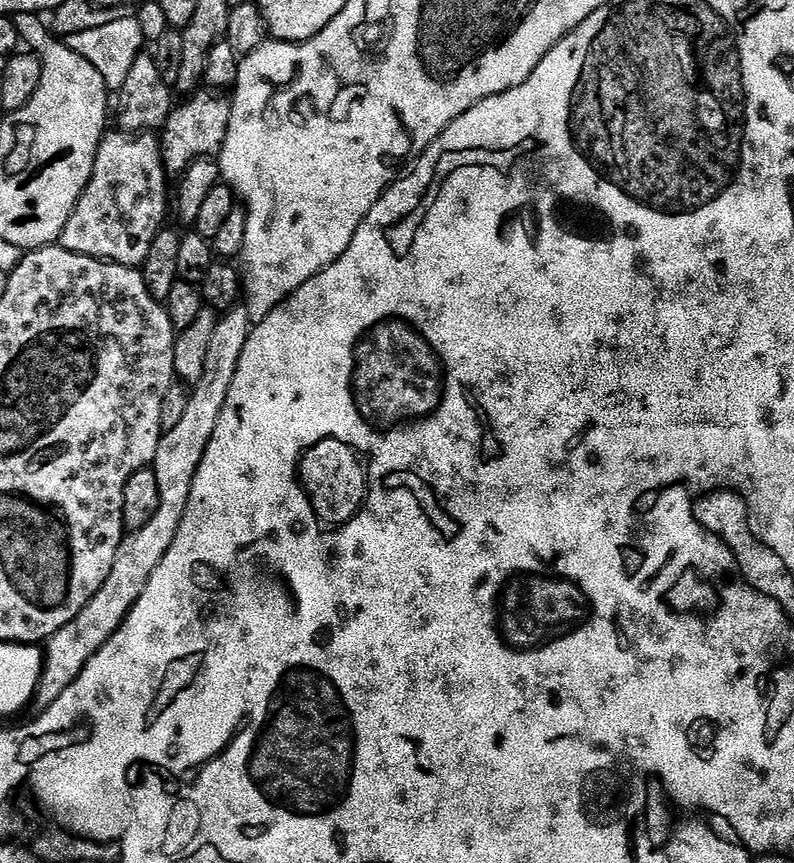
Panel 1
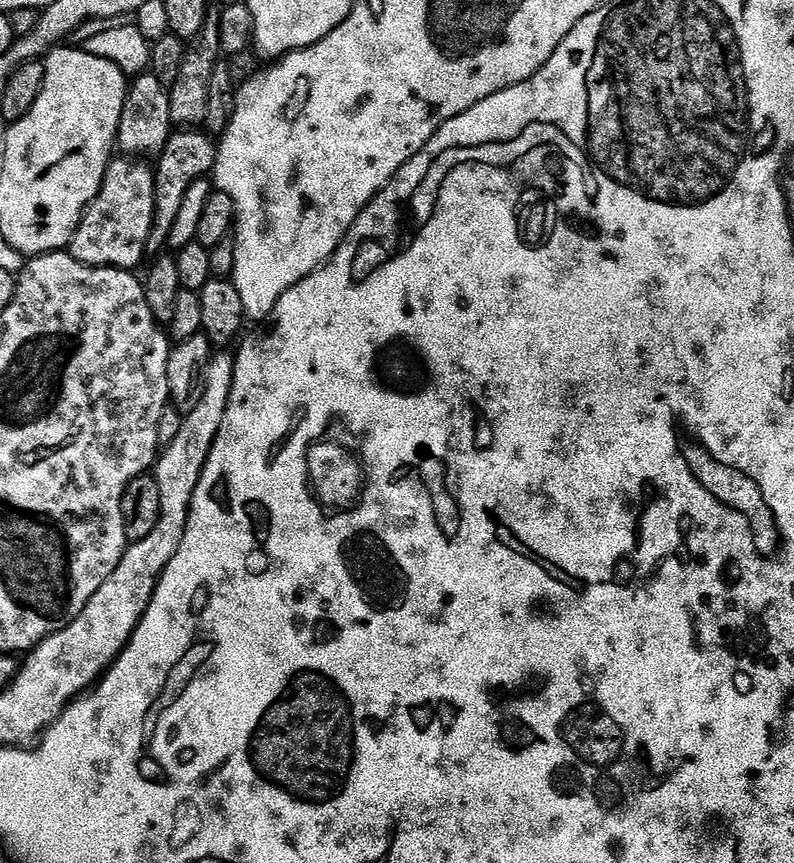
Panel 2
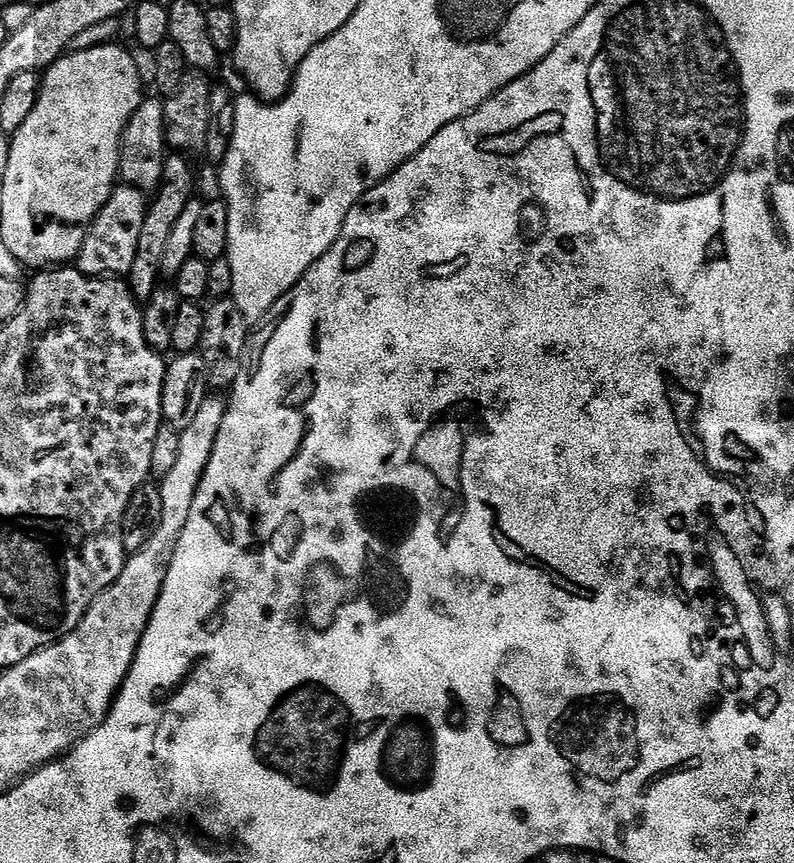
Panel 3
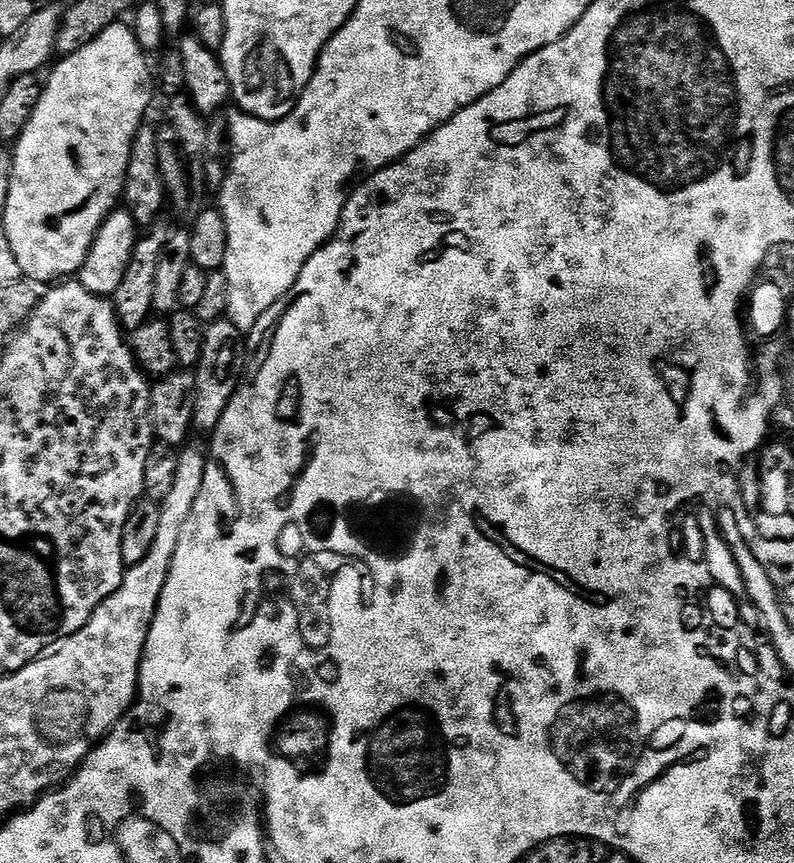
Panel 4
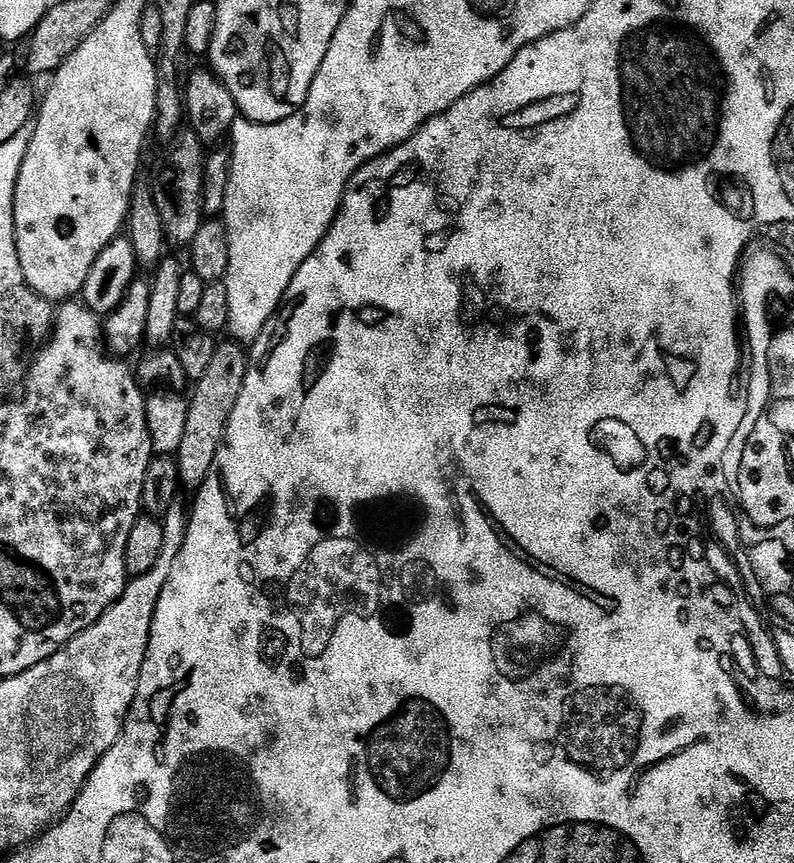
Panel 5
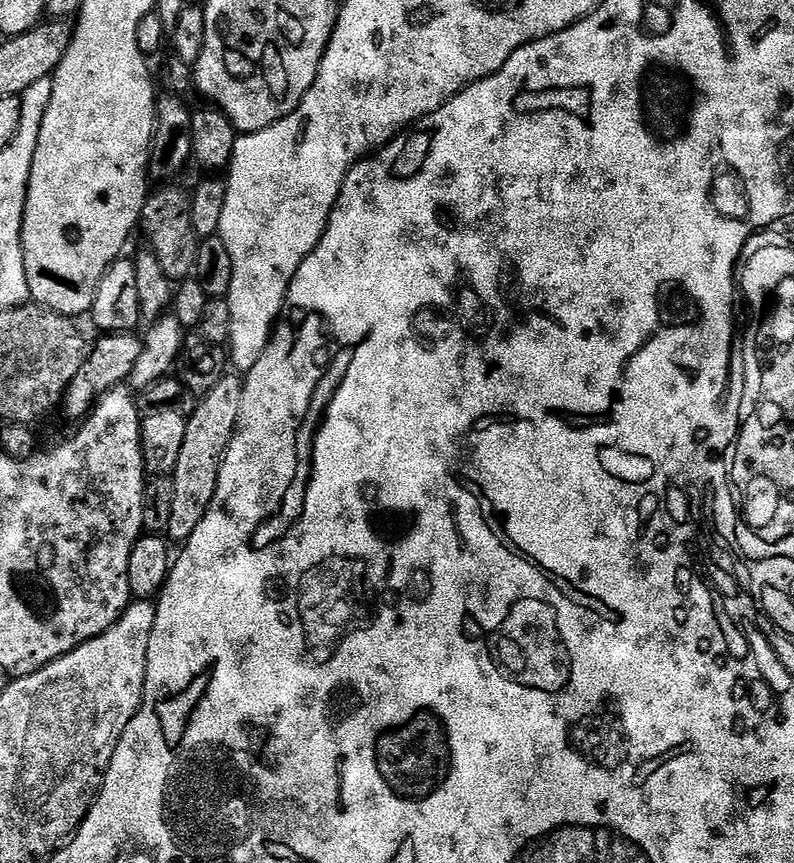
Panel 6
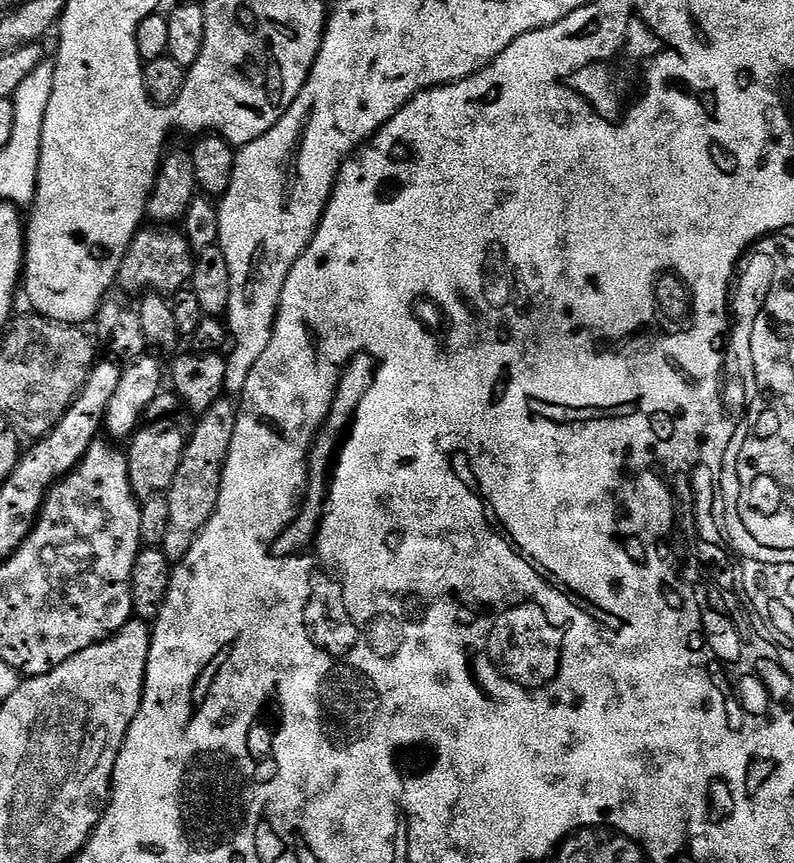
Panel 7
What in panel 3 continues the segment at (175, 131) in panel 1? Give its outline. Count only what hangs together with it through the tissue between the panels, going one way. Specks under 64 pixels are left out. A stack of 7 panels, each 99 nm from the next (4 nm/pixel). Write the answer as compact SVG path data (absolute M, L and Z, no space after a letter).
M172 154L167 157L162 166L162 180L156 191L151 193L146 210L146 222L142 222L142 234L138 237L138 251L134 253L134 266L130 266L126 277L128 288L137 302L147 302L154 290L161 283L160 259L166 251L166 242L170 238L170 230L182 210L186 210L188 201L193 199L196 188L196 172L187 155Z

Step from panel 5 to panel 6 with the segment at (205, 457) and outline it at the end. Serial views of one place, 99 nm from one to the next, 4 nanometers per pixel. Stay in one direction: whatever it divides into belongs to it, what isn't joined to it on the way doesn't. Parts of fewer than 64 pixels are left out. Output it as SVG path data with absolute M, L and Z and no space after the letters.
M225 374L209 392L199 397L200 405L188 416L186 438L178 454L178 466L172 472L174 482L174 510L170 514L170 526L166 536L169 541L183 542L198 530L198 522L206 518L210 502L214 502L214 490L218 490L218 474L226 450L236 433L242 410L243 379L236 374Z

